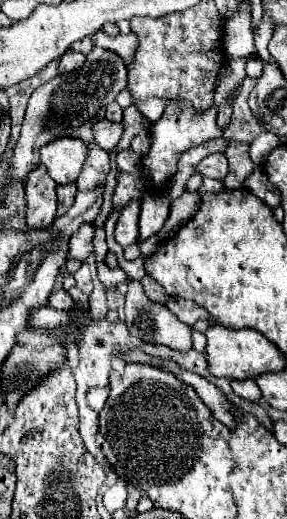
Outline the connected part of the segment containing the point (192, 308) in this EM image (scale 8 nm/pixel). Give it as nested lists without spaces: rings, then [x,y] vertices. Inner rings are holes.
[[[169,298],[167,303],[167,307],[171,312],[173,312],[179,320],[188,324],[189,326],[193,326],[198,319],[208,320],[211,324],[214,322],[210,319],[210,315],[203,307],[196,306],[190,300],[185,300],[182,298]]]

